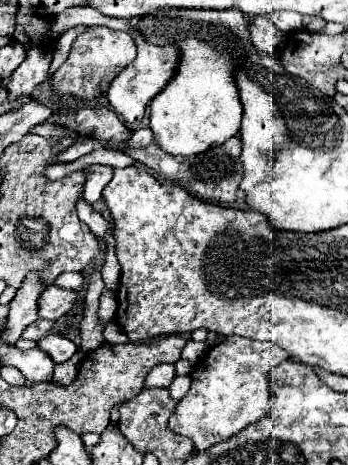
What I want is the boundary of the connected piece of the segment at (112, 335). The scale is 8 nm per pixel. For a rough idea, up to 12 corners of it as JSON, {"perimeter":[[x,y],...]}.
{"perimeter":[[116,321],[104,329],[108,343],[128,343],[126,333],[120,331]]}

